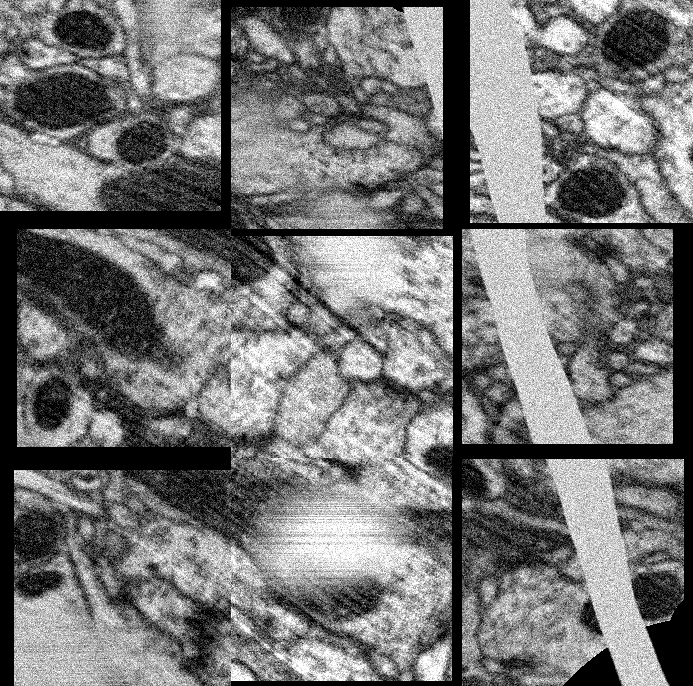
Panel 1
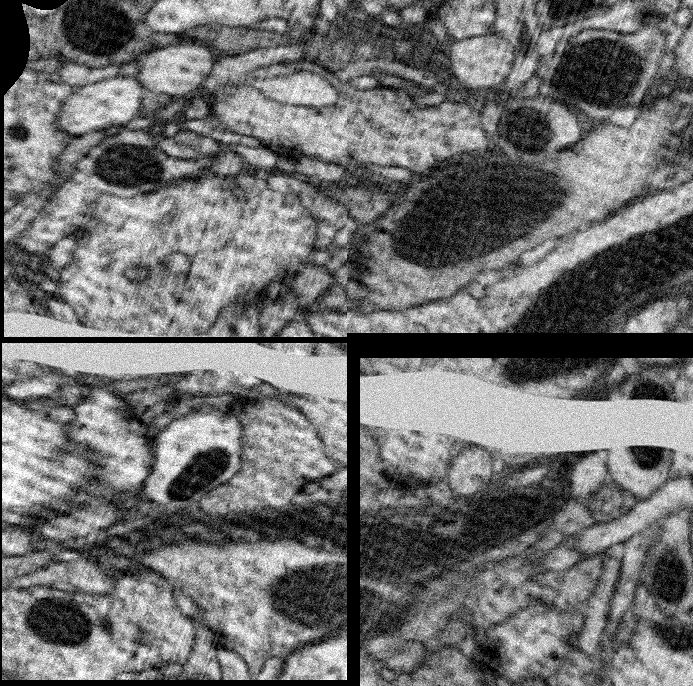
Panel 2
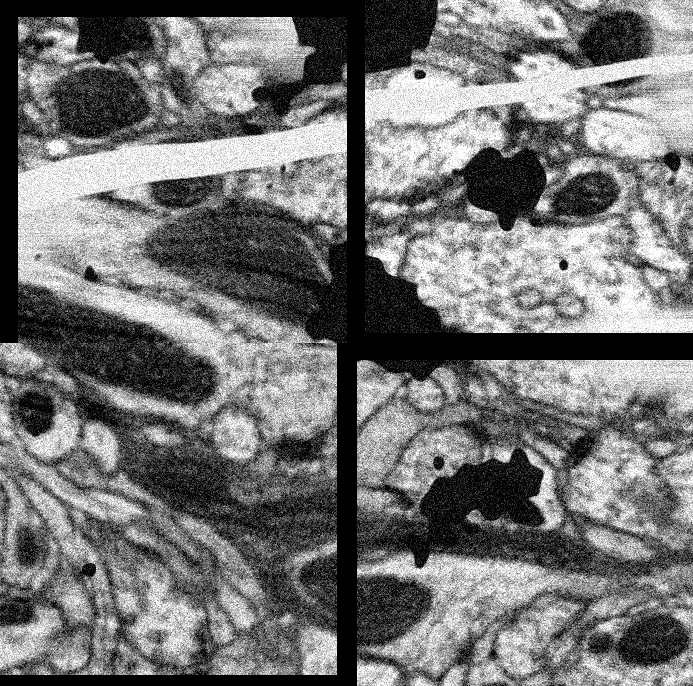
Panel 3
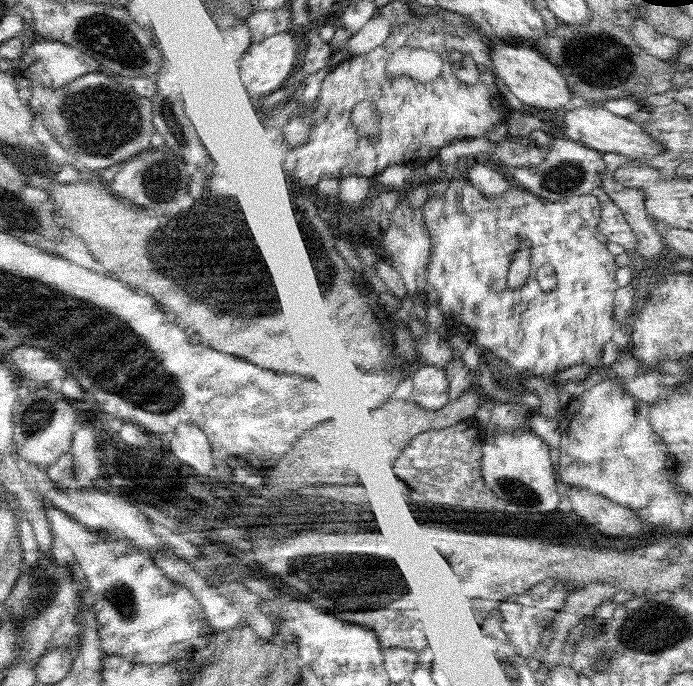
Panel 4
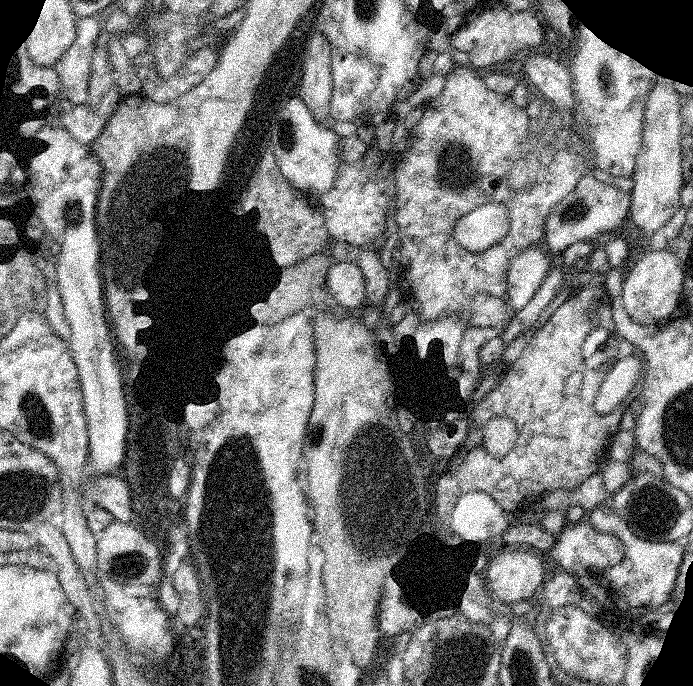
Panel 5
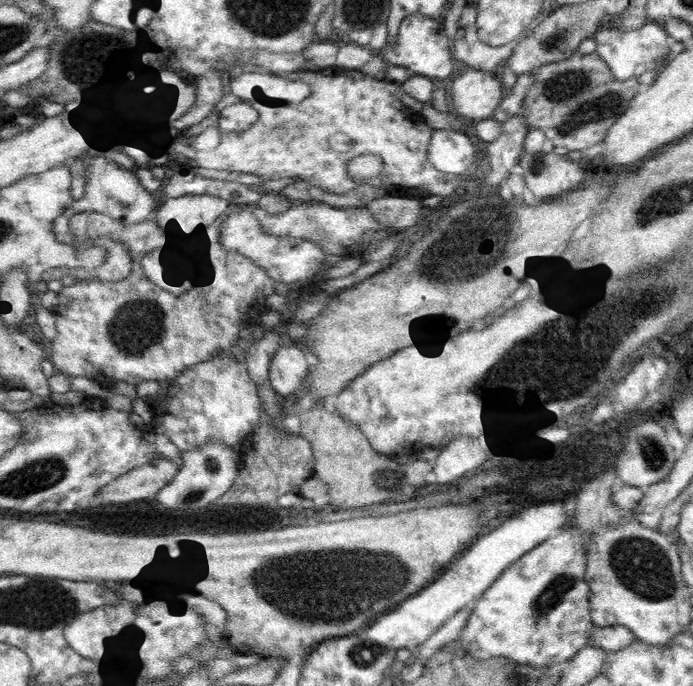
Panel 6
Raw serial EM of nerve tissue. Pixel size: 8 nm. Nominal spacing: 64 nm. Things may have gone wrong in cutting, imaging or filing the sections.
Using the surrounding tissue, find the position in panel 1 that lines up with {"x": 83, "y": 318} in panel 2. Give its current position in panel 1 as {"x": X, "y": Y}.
{"x": 608, "y": 330}

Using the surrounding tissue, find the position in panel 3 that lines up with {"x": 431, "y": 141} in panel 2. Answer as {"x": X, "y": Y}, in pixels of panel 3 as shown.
{"x": 295, "y": 193}

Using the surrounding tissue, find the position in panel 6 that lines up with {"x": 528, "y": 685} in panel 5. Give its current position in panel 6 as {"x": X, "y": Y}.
{"x": 566, "y": 25}

